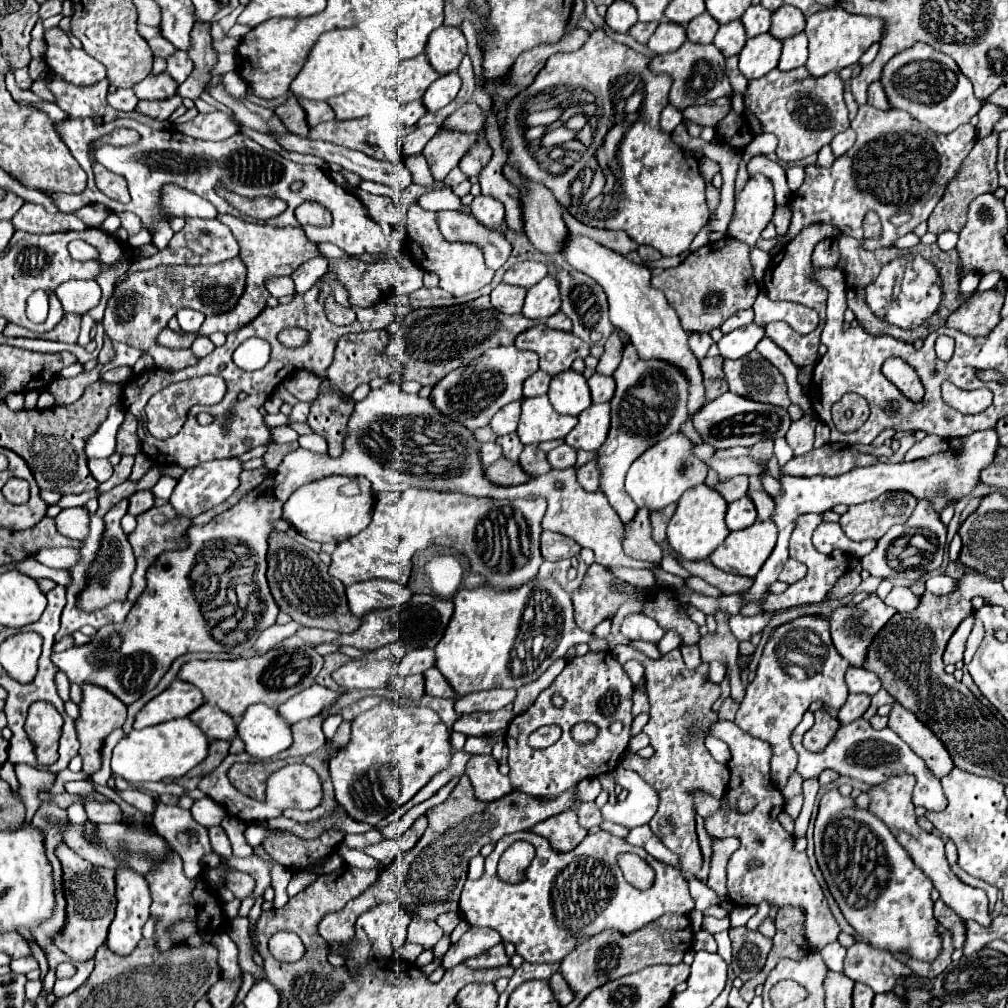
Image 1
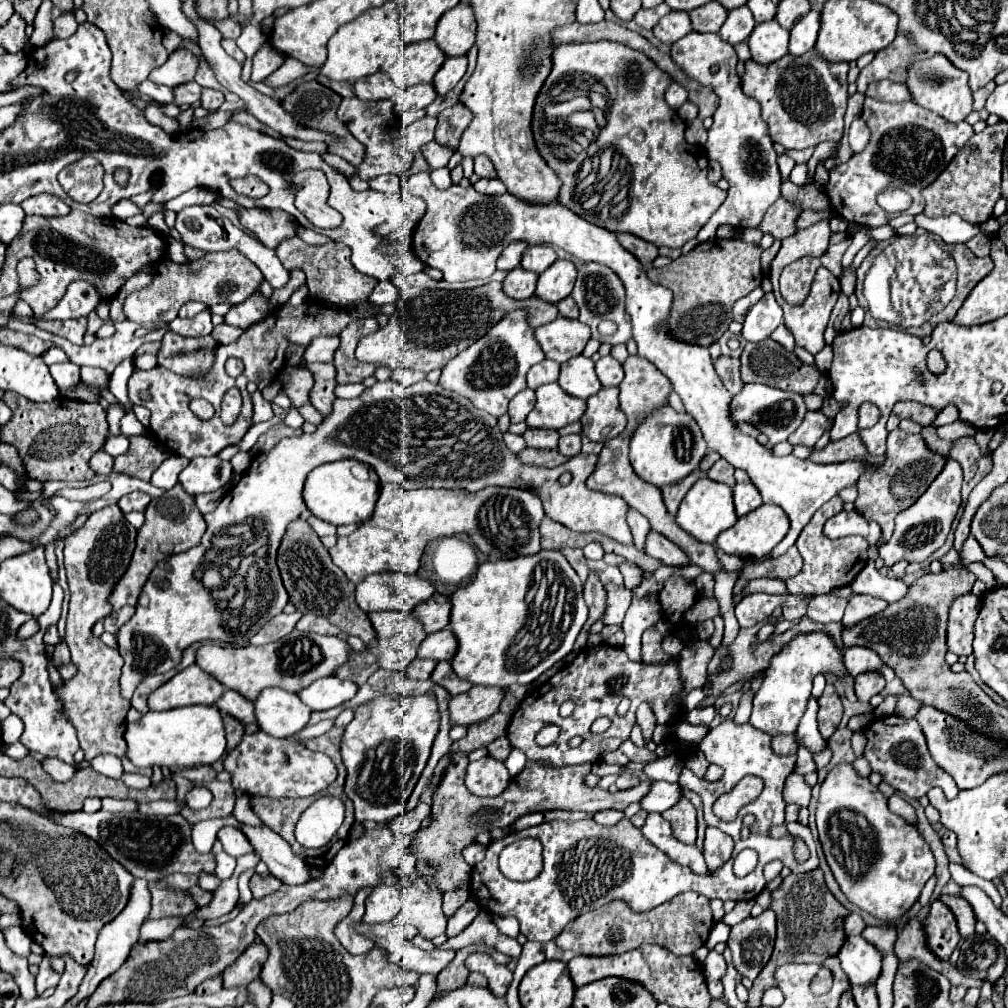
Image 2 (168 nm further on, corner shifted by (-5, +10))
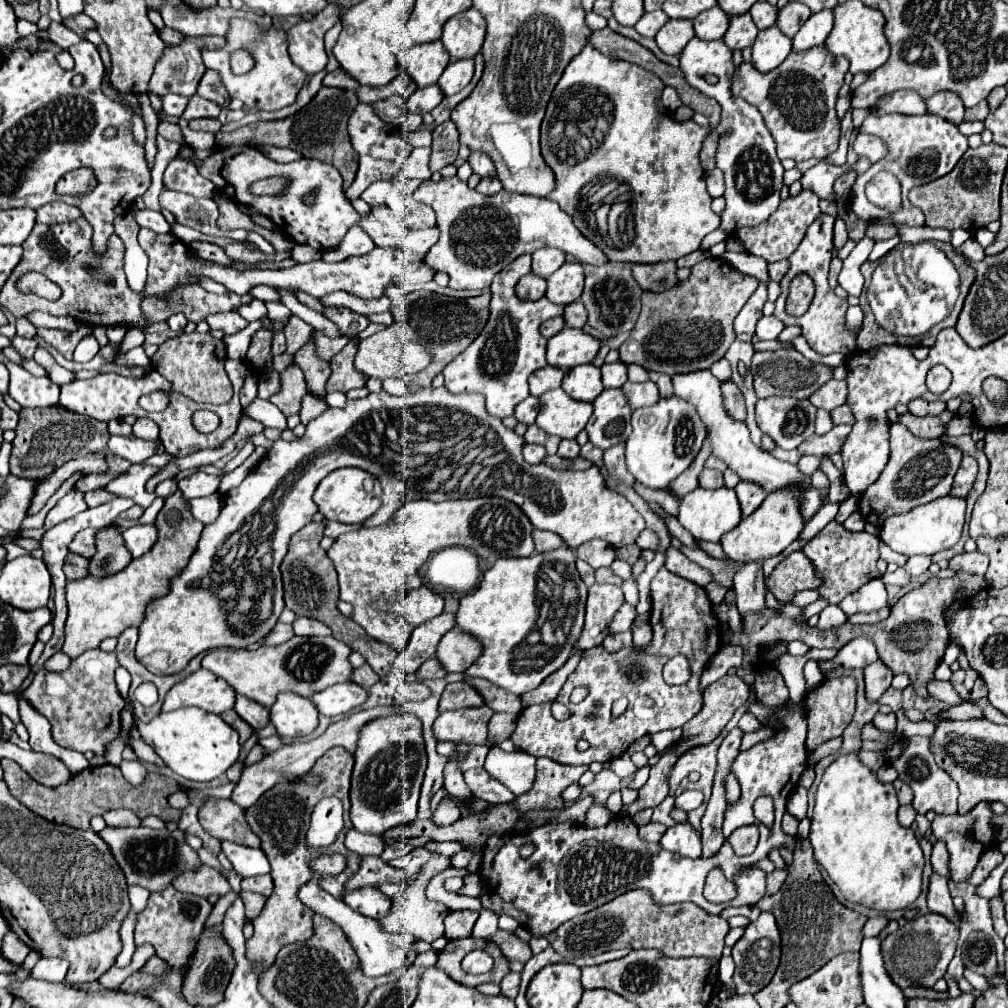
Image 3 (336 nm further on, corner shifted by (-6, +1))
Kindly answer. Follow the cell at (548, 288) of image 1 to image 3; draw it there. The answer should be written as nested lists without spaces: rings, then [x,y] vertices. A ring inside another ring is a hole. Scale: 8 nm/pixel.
[[[564,263],[556,273],[548,277],[546,297],[552,303],[568,305],[580,299],[584,289],[584,267],[582,263]]]

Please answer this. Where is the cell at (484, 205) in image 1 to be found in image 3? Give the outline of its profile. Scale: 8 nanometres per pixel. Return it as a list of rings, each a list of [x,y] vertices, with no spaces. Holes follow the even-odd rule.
[[[484,177],[484,179],[478,183],[476,191],[484,193],[484,195],[494,195],[494,193],[502,191],[502,183],[500,183],[498,177]]]

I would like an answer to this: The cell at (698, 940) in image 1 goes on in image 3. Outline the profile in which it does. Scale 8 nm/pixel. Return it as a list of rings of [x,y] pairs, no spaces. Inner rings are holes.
[[[722,957],[720,961],[720,981],[728,987],[730,995],[736,995],[736,989],[734,989],[734,981],[732,981],[732,975],[734,975],[734,961],[732,957]]]

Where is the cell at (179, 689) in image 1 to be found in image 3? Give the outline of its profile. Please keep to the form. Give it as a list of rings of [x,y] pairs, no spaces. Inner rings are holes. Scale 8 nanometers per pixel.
[[[200,669],[168,691],[162,711],[174,711],[180,707],[200,707],[208,713],[222,713],[232,709],[234,703],[234,687],[212,671]]]

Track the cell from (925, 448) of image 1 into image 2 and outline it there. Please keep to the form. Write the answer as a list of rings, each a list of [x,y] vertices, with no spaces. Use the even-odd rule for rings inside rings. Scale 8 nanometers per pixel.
[[[945,456],[945,468],[937,476],[937,480],[933,480],[933,484],[927,488],[927,492],[913,506],[909,506],[907,510],[897,514],[895,532],[893,532],[891,540],[877,546],[879,558],[885,562],[885,566],[893,566],[899,560],[923,562],[945,544],[947,534],[951,530],[951,524],[953,524],[955,514],[961,504],[961,494],[959,494],[961,482],[963,482],[961,464],[957,460],[953,460],[951,456]]]

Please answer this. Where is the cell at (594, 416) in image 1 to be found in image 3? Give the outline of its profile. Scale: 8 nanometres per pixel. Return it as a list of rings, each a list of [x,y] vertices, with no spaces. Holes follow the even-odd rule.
[[[606,389],[600,393],[594,401],[594,413],[586,425],[590,443],[600,449],[624,443],[632,431],[630,415],[632,409],[622,389]]]

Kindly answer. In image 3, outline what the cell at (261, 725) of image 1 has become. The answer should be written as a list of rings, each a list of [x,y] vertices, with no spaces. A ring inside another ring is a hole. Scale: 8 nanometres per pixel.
[[[292,691],[278,695],[270,709],[270,721],[276,725],[278,735],[284,737],[306,737],[318,727],[318,709],[314,703]]]

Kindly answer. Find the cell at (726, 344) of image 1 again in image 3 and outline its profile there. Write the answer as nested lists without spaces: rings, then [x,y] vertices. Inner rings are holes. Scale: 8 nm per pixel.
[[[774,315],[770,317],[762,317],[756,325],[756,337],[760,341],[766,341],[766,339],[776,339],[784,329],[784,323],[780,319],[776,319]]]

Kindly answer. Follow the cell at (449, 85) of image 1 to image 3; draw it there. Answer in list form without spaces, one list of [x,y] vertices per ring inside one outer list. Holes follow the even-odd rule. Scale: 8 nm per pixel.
[[[466,59],[466,61],[452,61],[442,77],[438,79],[438,85],[440,89],[444,91],[444,95],[454,95],[458,91],[462,91],[470,81],[472,81],[472,75],[474,75],[474,59]]]

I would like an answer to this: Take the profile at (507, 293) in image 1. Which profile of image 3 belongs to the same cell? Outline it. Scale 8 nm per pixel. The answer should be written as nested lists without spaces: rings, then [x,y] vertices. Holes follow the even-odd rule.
[[[534,273],[522,277],[516,285],[516,295],[522,301],[536,301],[536,299],[544,297],[544,293],[546,293],[546,279],[536,277]]]

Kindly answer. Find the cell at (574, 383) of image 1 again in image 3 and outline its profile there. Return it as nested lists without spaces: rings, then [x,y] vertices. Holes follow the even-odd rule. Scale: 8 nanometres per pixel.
[[[592,363],[578,365],[578,367],[570,369],[564,375],[562,389],[578,401],[594,401],[604,391],[600,369]]]

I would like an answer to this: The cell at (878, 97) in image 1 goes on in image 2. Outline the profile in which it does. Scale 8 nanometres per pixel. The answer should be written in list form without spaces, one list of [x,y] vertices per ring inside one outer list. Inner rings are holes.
[[[879,80],[869,84],[867,96],[881,100],[881,102],[905,102],[911,100],[911,94],[907,90],[905,84],[897,84],[897,82],[889,82],[889,80]]]

